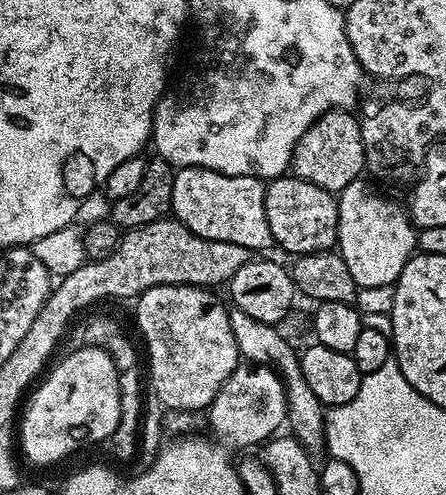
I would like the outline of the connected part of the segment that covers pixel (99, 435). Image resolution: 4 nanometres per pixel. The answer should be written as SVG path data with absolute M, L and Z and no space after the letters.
M80 345L58 361L35 386L32 402L30 397L28 410L27 405L23 410L20 445L36 465L52 465L78 452L83 445L107 442L120 422L120 373L112 356L98 347Z

